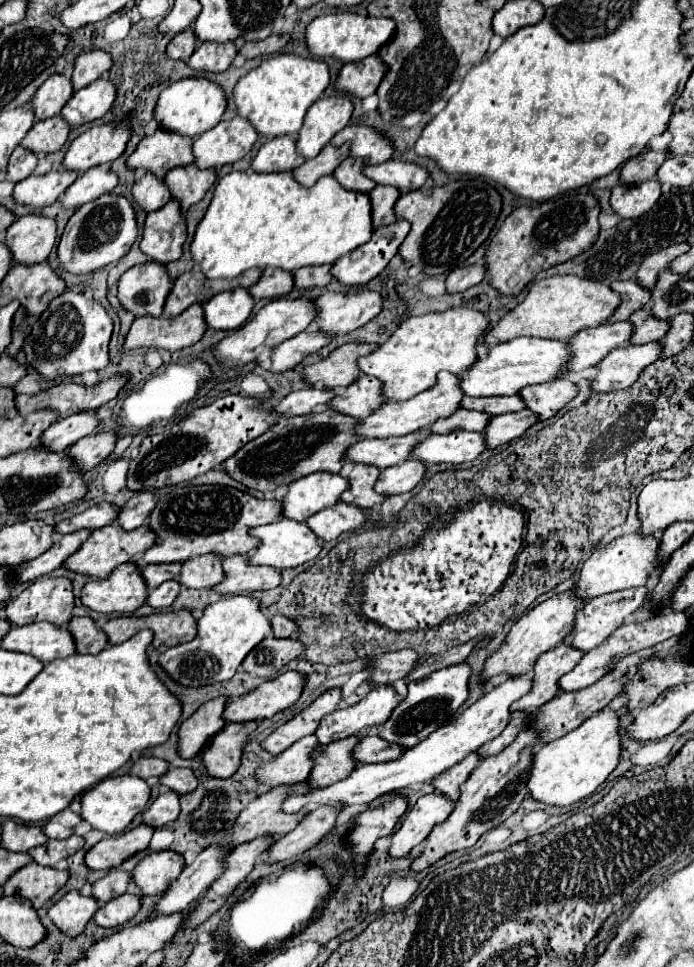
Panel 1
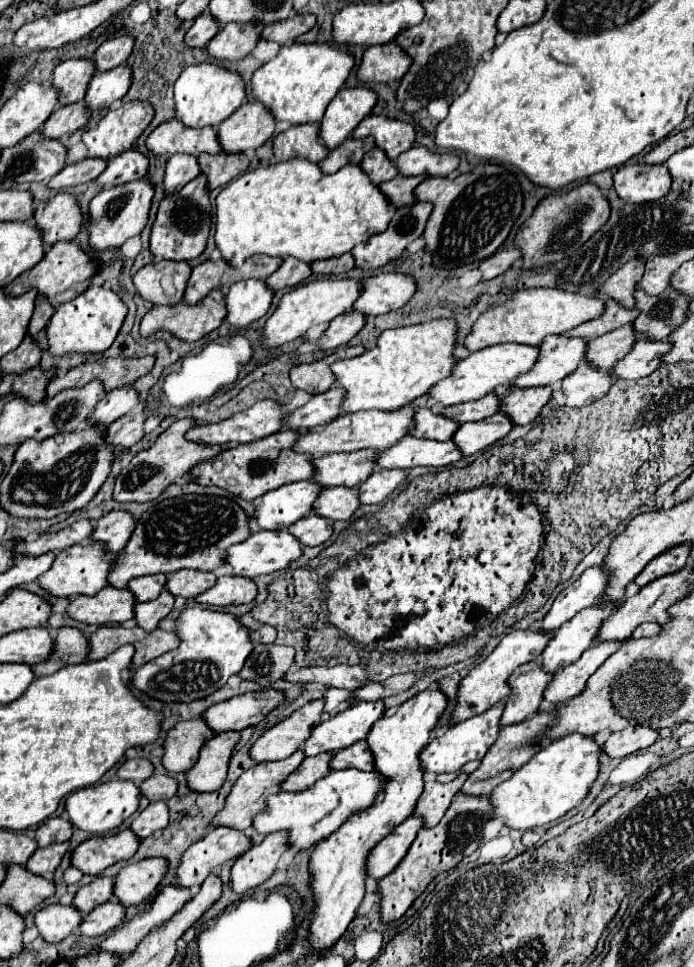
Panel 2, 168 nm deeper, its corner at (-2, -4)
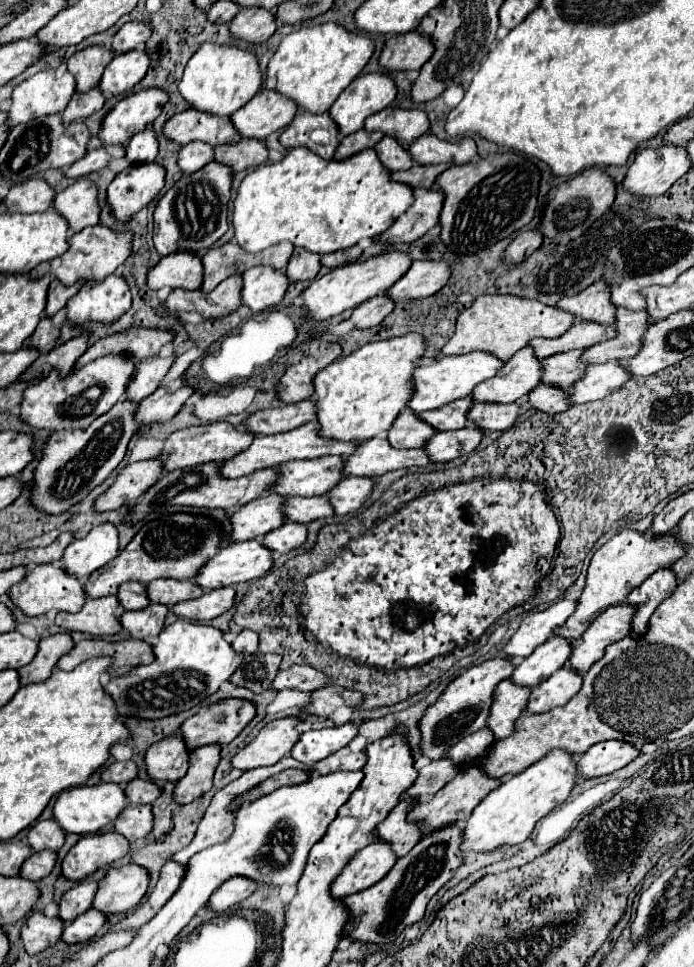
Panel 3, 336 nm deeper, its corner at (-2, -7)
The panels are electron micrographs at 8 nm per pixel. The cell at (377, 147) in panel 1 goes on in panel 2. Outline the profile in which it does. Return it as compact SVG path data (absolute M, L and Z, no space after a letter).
M368 115L358 123L358 127L352 133L354 137L362 139L372 135L376 139L376 145L390 155L390 159L398 159L400 153L408 151L414 145L416 129L412 123L390 119L384 115Z

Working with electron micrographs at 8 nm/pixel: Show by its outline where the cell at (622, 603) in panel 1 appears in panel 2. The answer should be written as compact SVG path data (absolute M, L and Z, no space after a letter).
M618 605L586 607L584 611L574 615L574 619L564 623L540 655L542 669L554 675L562 667L574 663L582 655L582 651L586 651L592 645L602 619L608 619L608 615L614 613L616 607Z

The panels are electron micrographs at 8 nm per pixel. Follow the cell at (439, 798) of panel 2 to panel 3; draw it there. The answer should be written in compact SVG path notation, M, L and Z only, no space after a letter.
M406 796L376 828L380 840L390 842L396 856L404 856L422 840L422 830L418 830L418 822L408 820L408 810L412 810L414 800L414 796Z

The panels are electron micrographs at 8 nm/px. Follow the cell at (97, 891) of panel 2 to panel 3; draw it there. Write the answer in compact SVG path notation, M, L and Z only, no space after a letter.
M80 882L72 890L68 890L60 900L60 918L64 922L72 922L82 912L92 908L96 892L98 892L98 882Z

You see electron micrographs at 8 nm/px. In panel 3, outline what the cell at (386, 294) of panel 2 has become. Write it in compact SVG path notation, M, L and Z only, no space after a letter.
M412 262L410 270L386 290L386 296L392 302L418 300L436 294L448 280L450 268L444 262Z

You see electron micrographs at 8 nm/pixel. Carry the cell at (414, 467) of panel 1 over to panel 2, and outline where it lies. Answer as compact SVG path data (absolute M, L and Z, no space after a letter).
M374 469L366 481L356 485L360 503L380 503L384 501L402 481L406 479L406 471L402 469Z

